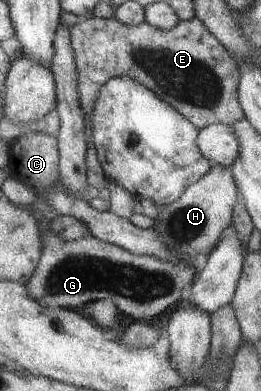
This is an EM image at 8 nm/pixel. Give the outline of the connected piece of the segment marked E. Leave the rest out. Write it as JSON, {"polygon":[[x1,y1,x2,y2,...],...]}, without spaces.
{"polygon":[[88,17,76,23,72,28,72,48,76,57,79,74,81,108,83,112,92,115,100,90,110,78,128,76,136,82,154,90,160,98,171,103,190,122,195,123,200,130,208,125,230,125,232,122,244,118,243,109,238,101,239,67,235,65,232,54,211,34,211,31,194,17,192,20,181,20,174,28,162,30,144,21,138,26,128,26,115,17,95,18]]}

